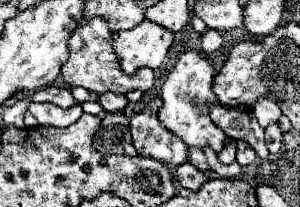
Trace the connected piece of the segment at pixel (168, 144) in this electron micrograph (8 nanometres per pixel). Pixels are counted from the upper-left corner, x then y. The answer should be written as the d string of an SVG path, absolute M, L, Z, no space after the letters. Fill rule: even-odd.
M154 98L144 106L144 110L130 118L132 142L140 156L180 166L188 162L188 146L180 142L180 138L176 138L172 132L162 128L158 122L160 106L162 100Z

